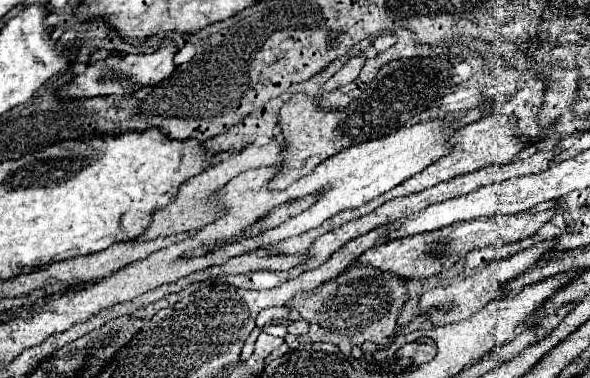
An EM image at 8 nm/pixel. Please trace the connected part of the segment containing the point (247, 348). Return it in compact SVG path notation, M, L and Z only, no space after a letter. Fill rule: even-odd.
M256 327L256 329L254 329L254 331L250 333L248 339L244 343L244 347L240 355L241 361L246 361L254 353L254 345L255 345L258 335L260 335L260 329Z

